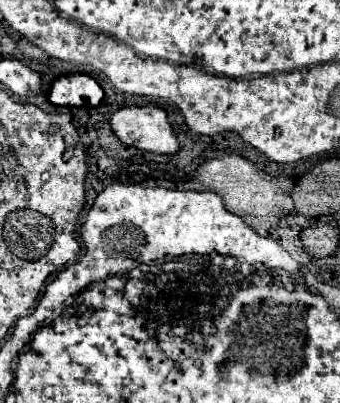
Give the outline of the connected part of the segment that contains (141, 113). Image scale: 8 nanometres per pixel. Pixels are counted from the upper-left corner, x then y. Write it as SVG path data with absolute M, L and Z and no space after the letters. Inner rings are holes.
M123 107L113 113L109 123L125 145L161 155L175 155L181 149L167 111L161 107Z

